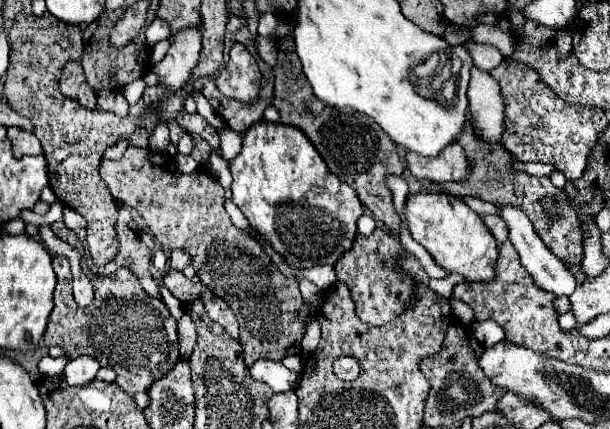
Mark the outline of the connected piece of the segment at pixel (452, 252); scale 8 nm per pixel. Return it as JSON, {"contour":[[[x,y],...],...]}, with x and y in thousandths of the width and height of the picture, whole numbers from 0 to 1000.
{"contour":[[[679,450],[666,459],[662,506],[679,562],[685,562],[711,608],[734,636],[754,636],[767,655],[800,660],[813,646],[816,571],[810,548],[757,464],[731,450]]]}

